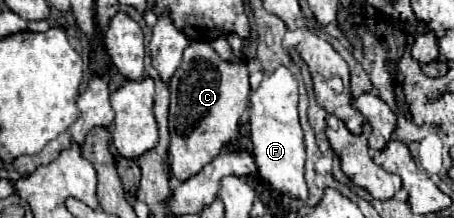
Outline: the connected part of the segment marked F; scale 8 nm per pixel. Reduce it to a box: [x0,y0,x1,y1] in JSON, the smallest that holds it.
[249,67,307,201]

